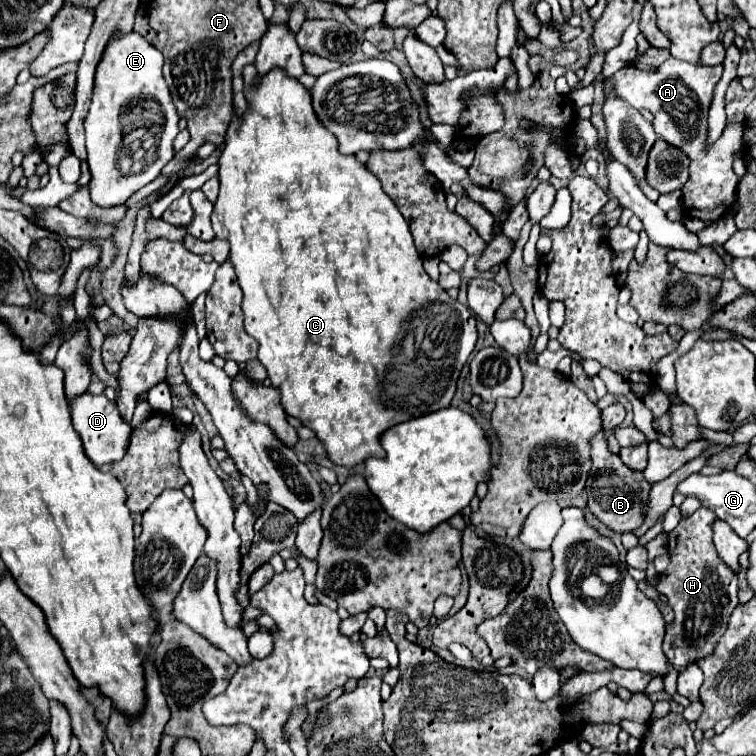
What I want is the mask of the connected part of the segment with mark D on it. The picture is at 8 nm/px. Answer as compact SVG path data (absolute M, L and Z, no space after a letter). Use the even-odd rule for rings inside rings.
M84 393L80 395L80 399L70 401L70 409L72 409L74 429L80 435L82 445L84 445L84 453L96 467L102 467L104 463L120 461L120 457L124 457L124 451L128 449L128 435L132 427L122 421L116 403L108 401L106 395Z

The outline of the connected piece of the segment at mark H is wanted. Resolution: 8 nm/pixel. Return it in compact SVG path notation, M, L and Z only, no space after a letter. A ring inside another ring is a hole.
M700 507L696 513L684 517L672 533L668 533L670 565L658 577L656 589L668 597L668 605L676 613L674 621L666 625L664 653L678 673L690 663L714 653L716 643L728 629L732 609L738 605L738 577L720 563L712 543L714 521L716 513L708 511L708 507Z

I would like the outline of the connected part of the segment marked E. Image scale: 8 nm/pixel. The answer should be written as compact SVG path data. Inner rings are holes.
M128 33L120 39L112 39L102 55L102 61L96 69L94 97L91 99L88 115L86 115L86 125L84 125L88 165L90 165L90 175L92 175L88 189L90 189L90 199L98 207L124 205L138 189L154 181L160 175L162 167L174 157L172 141L178 135L180 117L172 103L170 89L162 77L162 65L164 65L162 53L138 33ZM132 99L158 101L160 111L164 111L164 131L160 131L160 139L156 139L156 155L152 155L152 159L144 159L144 163L136 163L136 175L118 175L118 147L122 149L122 145L126 147L136 139L140 139L140 147L146 147L148 129L132 127L134 123L124 123L124 115L120 115L126 109L126 103L130 103ZM124 131L126 131L126 137L124 137Z

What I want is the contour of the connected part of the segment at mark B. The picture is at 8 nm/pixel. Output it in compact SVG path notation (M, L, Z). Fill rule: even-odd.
M598 431L590 439L590 451L592 451L592 469L586 483L588 493L588 507L594 513L598 521L602 521L606 527L610 527L616 533L630 533L644 521L642 509L648 501L650 483L644 483L644 475L636 471L628 471L618 455L612 455L604 443L604 433Z

